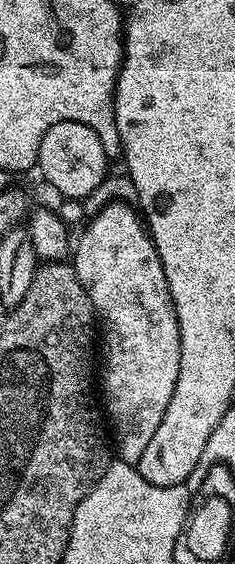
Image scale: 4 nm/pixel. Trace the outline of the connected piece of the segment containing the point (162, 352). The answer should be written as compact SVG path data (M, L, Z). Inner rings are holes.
M113 201L89 221L78 247L73 247L72 265L76 276L80 276L80 284L84 284L92 300L94 313L100 323L100 350L106 353L106 363L100 366L100 398L112 431L112 446L117 461L137 466L156 428L160 428L160 420L164 420L164 412L168 412L168 400L172 400L172 392L176 388L180 372L178 317L162 261L139 211L129 201Z

